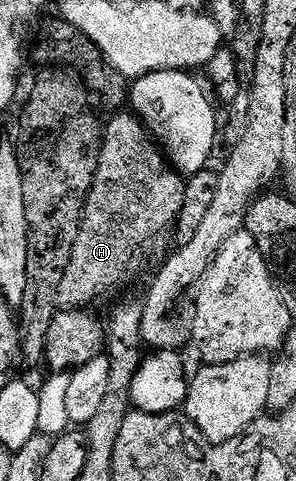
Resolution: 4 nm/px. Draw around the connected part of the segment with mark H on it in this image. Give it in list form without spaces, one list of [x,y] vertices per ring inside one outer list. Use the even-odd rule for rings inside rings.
[[[116,111],[102,129],[102,144],[98,171],[84,207],[78,239],[74,243],[74,252],[66,267],[62,287],[58,290],[58,299],[66,309],[83,309],[91,306],[91,301],[112,293],[131,273],[140,269],[144,256],[156,249],[164,241],[164,236],[176,228],[176,220],[182,211],[182,195],[185,178],[172,168],[163,148],[155,137],[148,132],[144,122],[131,111]]]

